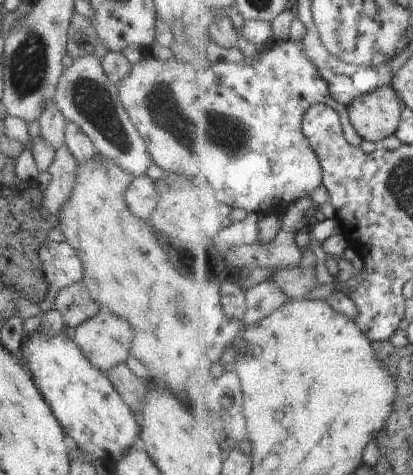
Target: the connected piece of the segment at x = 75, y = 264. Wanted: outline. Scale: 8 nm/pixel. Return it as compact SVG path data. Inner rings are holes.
M45 240L41 245L39 261L48 285L46 297L39 301L39 309L46 313L53 308L58 291L82 282L84 265L74 247L67 242L56 243L50 240Z

